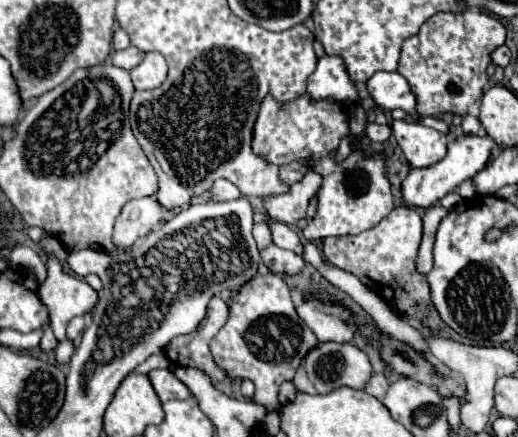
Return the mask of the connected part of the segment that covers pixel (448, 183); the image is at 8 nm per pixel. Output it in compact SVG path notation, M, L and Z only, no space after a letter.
M458 136L456 140L452 140L448 144L448 154L444 156L444 160L440 160L434 166L428 168L410 168L408 176L402 182L402 200L406 206L410 208L428 208L434 202L442 200L446 194L454 192L464 180L476 176L490 160L492 150L496 148L496 142L490 136Z

